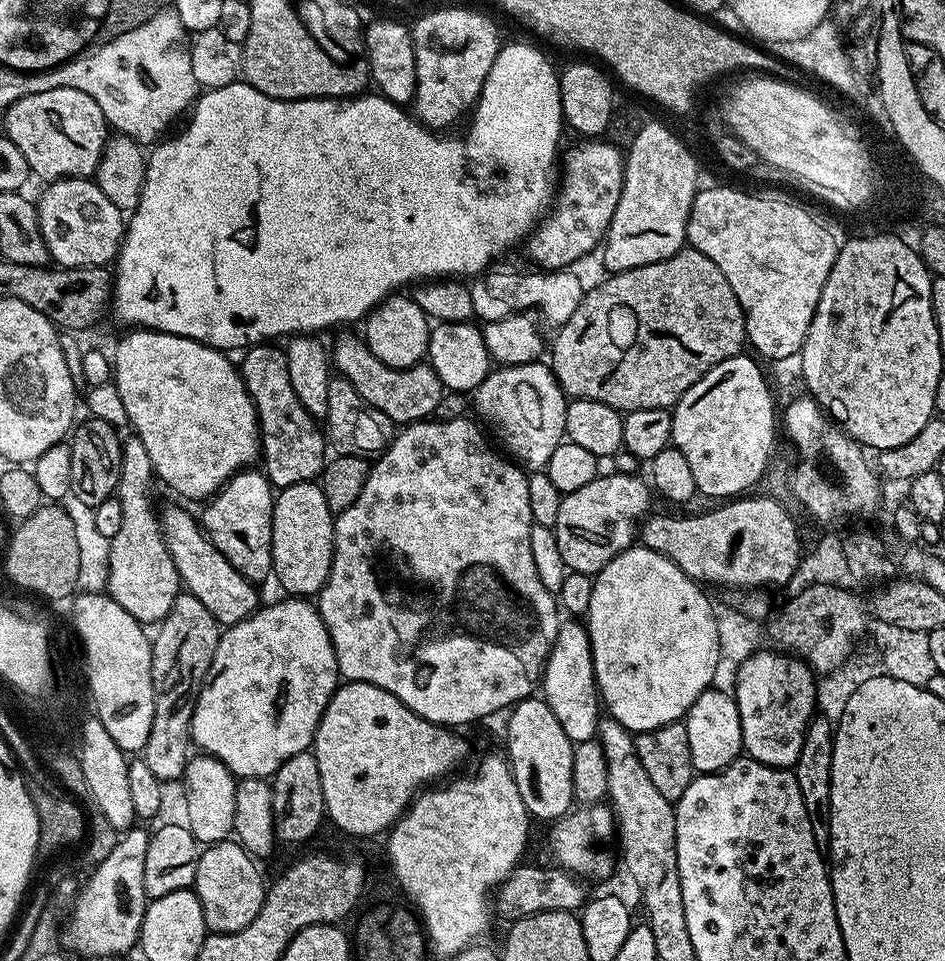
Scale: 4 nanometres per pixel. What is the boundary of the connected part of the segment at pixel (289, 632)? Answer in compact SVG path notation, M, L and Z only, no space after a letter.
M283 598L277 604L261 606L237 624L220 633L218 650L200 687L192 715L192 744L201 753L225 764L237 778L275 776L294 754L313 747L322 714L338 687L340 667L336 651L319 607L304 598Z

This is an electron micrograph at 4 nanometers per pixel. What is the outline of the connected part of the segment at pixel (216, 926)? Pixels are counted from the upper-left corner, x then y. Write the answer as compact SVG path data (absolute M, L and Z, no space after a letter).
M232 838L209 844L201 851L194 891L202 906L204 927L209 933L237 932L258 918L258 910L264 905L266 880L260 877L256 864L247 849Z

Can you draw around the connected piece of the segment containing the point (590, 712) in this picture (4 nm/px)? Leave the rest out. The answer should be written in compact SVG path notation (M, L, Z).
M575 619L561 623L552 643L548 661L544 664L542 677L542 699L554 710L554 718L574 741L591 740L596 736L596 725L602 715L602 701L596 690L596 675L592 661L592 643L587 627Z

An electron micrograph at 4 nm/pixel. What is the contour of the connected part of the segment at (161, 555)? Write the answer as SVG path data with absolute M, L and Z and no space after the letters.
M135 434L129 435L129 440L127 437L122 444L118 489L122 527L118 534L114 534L109 546L106 592L114 602L118 602L118 606L122 606L122 610L126 610L126 614L145 626L164 620L166 614L170 614L170 606L174 606L174 598L178 598L182 591L178 566L174 566L174 558L170 558L164 531L160 529L158 508L152 505L152 480L154 473L146 446L142 446Z

